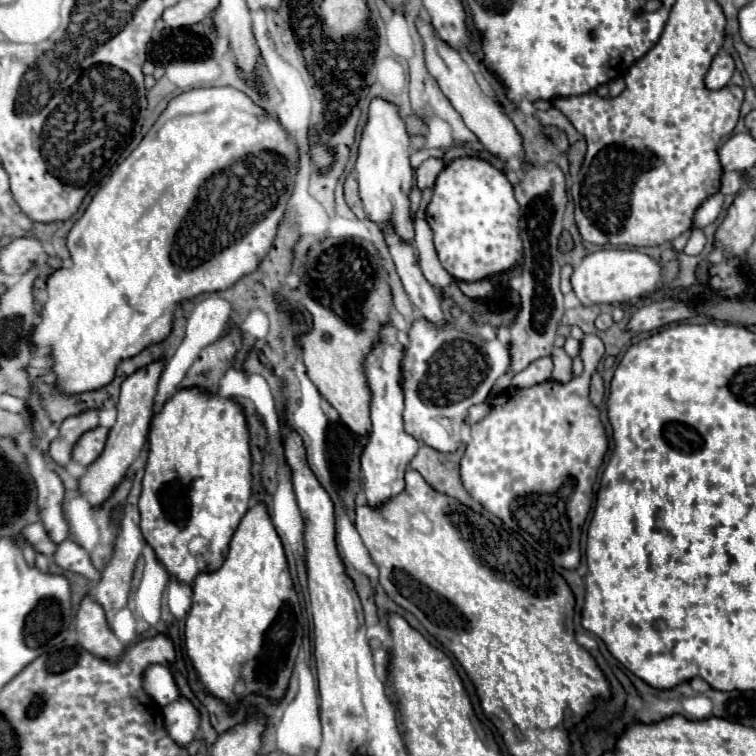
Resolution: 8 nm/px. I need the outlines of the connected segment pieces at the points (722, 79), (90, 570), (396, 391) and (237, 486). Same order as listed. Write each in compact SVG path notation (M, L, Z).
M720 52L712 60L712 66L710 66L708 74L706 74L706 86L710 90L718 90L718 88L722 88L722 86L726 86L730 82L732 74L734 74L734 60L732 60L732 56L726 54L726 52Z
M64 540L58 544L54 560L56 560L56 564L60 564L62 568L66 568L70 572L78 572L78 574L86 576L94 586L100 580L100 572L94 568L90 554L72 540Z
M386 326L380 332L380 342L372 348L366 358L366 378L372 390L372 432L368 436L368 444L362 454L362 494L364 502L370 508L380 508L390 498L398 496L404 490L404 474L408 464L416 456L420 444L404 432L402 410L404 410L404 394L400 388L400 360L404 354L404 346L396 338L396 328Z
M198 386L176 390L170 396L170 400L164 402L162 410L158 414L154 414L154 418L150 422L150 432L148 432L148 462L146 462L146 474L144 474L144 482L142 482L142 494L140 494L140 502L138 502L138 506L140 506L140 518L142 518L142 522L140 522L142 534L144 534L146 542L154 548L156 556L166 564L168 572L172 576L176 576L178 580L190 584L196 578L198 572L220 568L220 564L228 556L228 544L232 540L232 534L234 534L236 526L240 524L242 516L248 510L250 494L252 494L252 454L250 454L250 432L248 432L248 420L246 420L244 408L238 402L234 402L232 398L210 394L210 392L206 392L206 390L198 388Z

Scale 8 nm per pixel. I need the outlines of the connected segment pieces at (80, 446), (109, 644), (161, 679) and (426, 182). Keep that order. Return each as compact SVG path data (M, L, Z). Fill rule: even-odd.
M98 426L94 430L88 430L84 436L80 436L80 440L76 442L76 446L72 450L74 460L84 464L84 466L90 466L100 456L100 452L104 450L106 436L108 436L108 428Z
M86 594L80 602L76 614L76 634L78 644L100 658L118 660L124 652L124 644L112 634L106 624L104 608L90 594Z
M160 664L148 666L148 672L144 672L144 688L160 706L166 706L180 696L172 672Z
M428 158L426 162L422 162L422 164L416 168L416 186L418 186L420 190L430 188L442 168L444 168L444 162L438 160L438 158Z

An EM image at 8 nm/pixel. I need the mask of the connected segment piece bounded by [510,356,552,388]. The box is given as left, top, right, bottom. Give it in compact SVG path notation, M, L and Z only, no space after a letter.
M548 356L538 358L528 368L524 368L518 374L514 374L510 386L514 386L514 388L530 388L534 384L546 382L550 378L550 372L552 372L552 360Z

